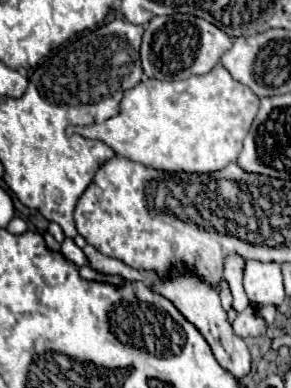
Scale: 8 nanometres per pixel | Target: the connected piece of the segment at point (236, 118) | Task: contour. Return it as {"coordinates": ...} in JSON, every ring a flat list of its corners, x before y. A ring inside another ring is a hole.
{"coordinates":[[217,64,209,74,189,76,187,80,155,80,143,78,135,88,127,90,121,108,115,116,107,118,101,124,75,126,77,132,91,140,105,142,117,156,129,158,143,164,145,168,157,168,167,172,189,172,189,174,209,174,223,170,229,162,237,162,237,156,243,148,245,134,257,114,259,98,241,82,233,80,227,68]]}

